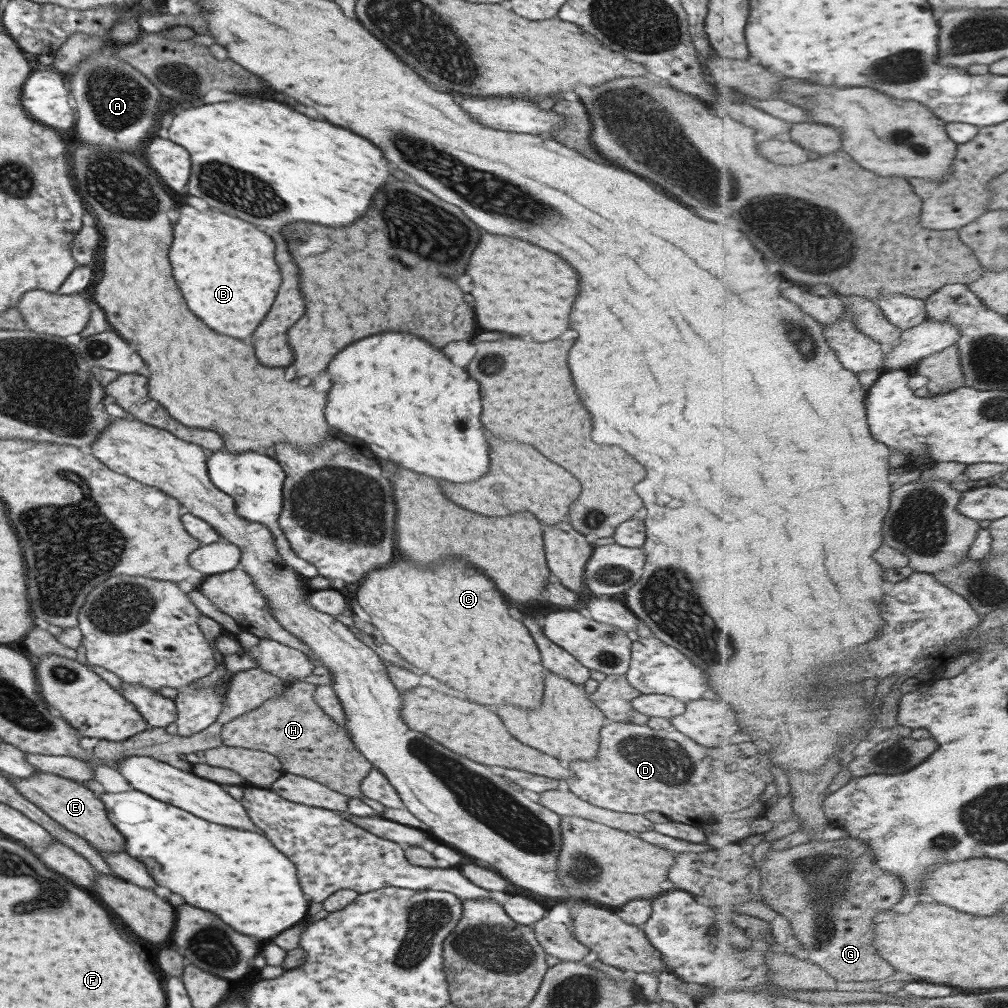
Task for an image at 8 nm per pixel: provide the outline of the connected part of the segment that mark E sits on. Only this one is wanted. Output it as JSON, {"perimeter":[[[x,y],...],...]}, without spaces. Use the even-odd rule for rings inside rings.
{"perimeter":[[[36,771],[27,779],[19,779],[6,773],[4,775],[26,800],[40,808],[66,830],[85,838],[98,852],[117,853],[125,850],[124,835],[121,835],[110,822],[102,799],[82,783],[44,771]]]}

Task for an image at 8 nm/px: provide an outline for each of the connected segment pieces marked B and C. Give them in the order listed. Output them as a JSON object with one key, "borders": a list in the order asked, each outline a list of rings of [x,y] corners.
{"borders":[[[[184,206],[180,210],[180,218],[174,224],[174,242],[170,248],[170,264],[172,264],[172,274],[190,306],[190,310],[212,330],[216,330],[218,334],[226,334],[238,340],[244,340],[246,336],[250,336],[256,326],[264,320],[264,316],[268,314],[282,276],[280,276],[280,268],[276,266],[274,260],[274,242],[270,236],[266,236],[264,232],[260,232],[256,226],[240,220],[240,218],[232,218],[228,214],[222,212],[214,212],[214,210],[196,210],[192,206]]],[[[394,562],[388,568],[368,572],[360,582],[358,591],[352,594],[362,610],[370,616],[372,633],[379,641],[390,644],[404,660],[422,668],[436,680],[464,692],[468,700],[476,704],[514,704],[526,709],[538,709],[542,705],[546,670],[541,663],[541,652],[536,648],[528,628],[508,614],[508,604],[496,590],[494,582],[464,562],[444,562],[436,566],[416,566],[414,562]]]]}

